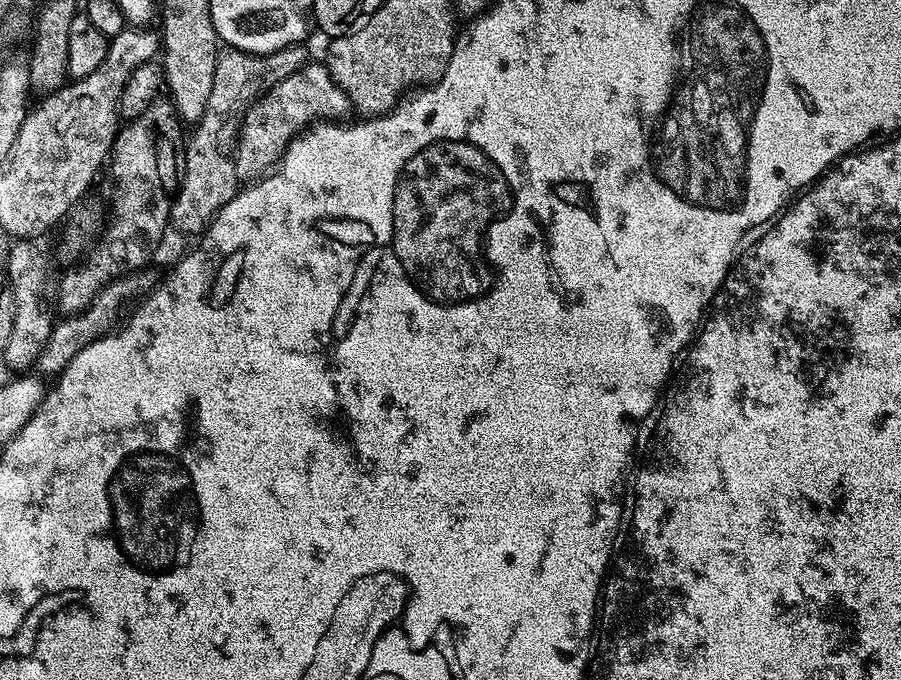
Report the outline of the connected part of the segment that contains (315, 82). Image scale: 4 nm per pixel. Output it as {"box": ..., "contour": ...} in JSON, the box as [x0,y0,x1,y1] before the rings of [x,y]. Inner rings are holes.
{"box":[236,62,353,182],"contour":[[[309,62],[290,78],[275,84],[270,92],[261,96],[244,116],[240,138],[236,142],[236,173],[241,182],[256,182],[269,175],[284,159],[288,145],[309,126],[321,122],[340,122],[347,112],[353,111],[346,94],[334,82],[323,63]]]}

